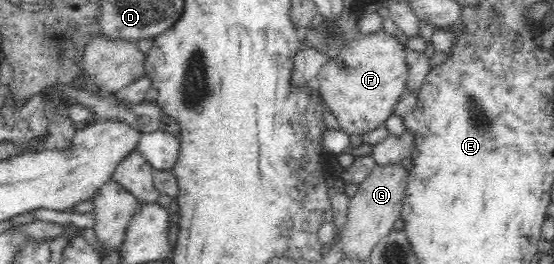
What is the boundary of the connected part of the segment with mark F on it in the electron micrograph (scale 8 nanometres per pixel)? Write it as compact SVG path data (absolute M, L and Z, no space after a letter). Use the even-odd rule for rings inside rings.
M384 30L357 36L350 44L340 50L340 53L326 60L317 73L314 84L317 85L323 103L326 103L329 111L339 123L340 129L351 136L353 134L364 135L368 131L382 125L394 111L397 101L400 101L406 90L406 78L408 67L406 66L405 43L402 44L394 34L388 34Z

